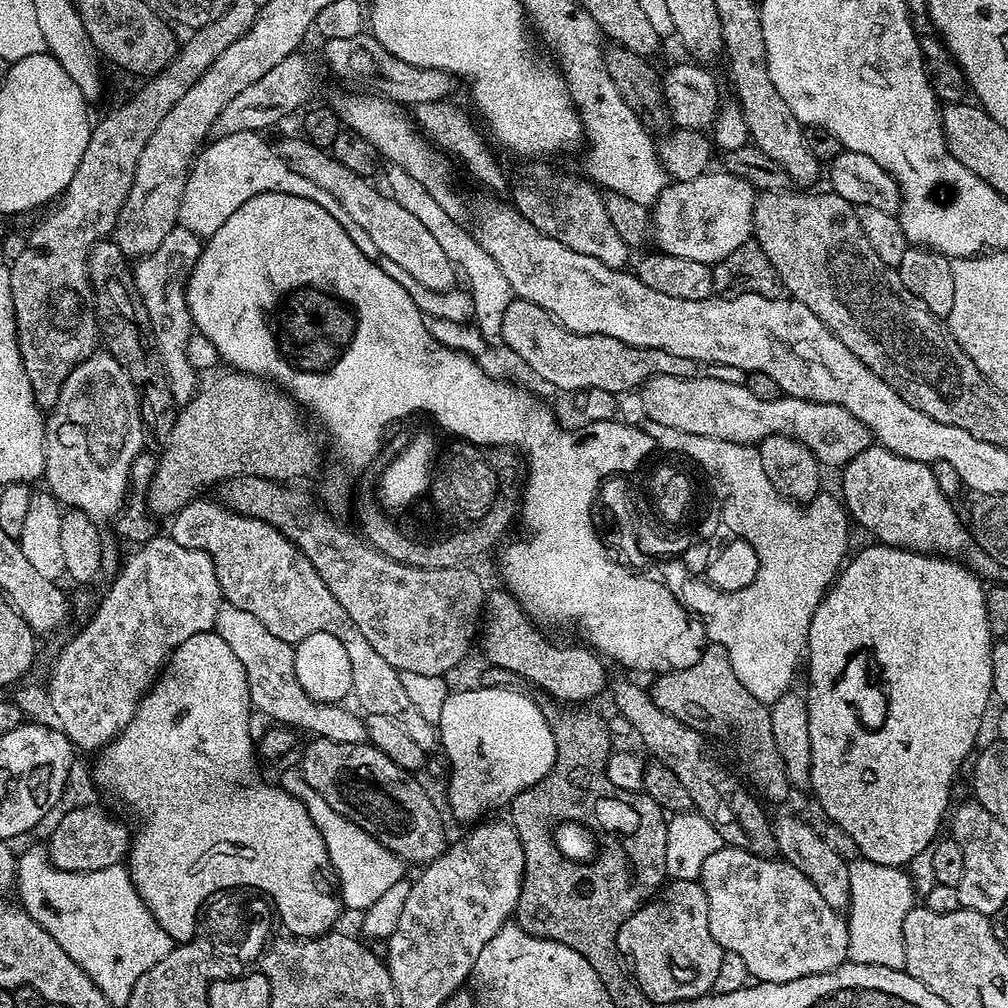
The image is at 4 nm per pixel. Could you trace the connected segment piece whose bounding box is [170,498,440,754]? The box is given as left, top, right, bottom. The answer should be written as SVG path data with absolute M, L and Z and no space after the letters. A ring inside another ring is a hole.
M204 499L191 500L185 508L180 509L171 517L170 535L174 542L178 542L178 546L202 550L212 559L214 570L218 574L221 597L227 603L238 606L238 610L246 610L248 613L254 614L254 618L258 618L258 622L262 622L262 626L266 626L266 630L270 630L270 634L282 638L282 642L293 646L302 642L302 638L310 638L310 634L322 634L323 632L334 634L334 638L338 638L338 642L342 642L348 647L348 653L352 656L352 692L354 700L356 696L357 702L365 708L365 713L368 716L382 714L382 718L394 718L394 722L398 722L398 726L402 726L402 730L406 730L406 734L410 734L410 739L417 746L422 746L424 753L435 753L440 748L440 734L437 725L431 720L422 718L422 714L418 714L418 709L410 703L410 697L406 695L406 690L402 686L400 673L394 666L390 666L390 662L386 662L386 658L382 658L382 654L378 654L378 650L374 650L374 646L370 646L370 642L366 642L366 638L362 638L362 630L358 630L358 626L354 626L350 614L346 614L346 610L342 610L342 602L338 602L338 598L334 598L334 594L330 594L326 582L322 582L322 578L318 574L318 570L314 570L310 558L306 558L300 553L300 549L291 540L287 540L273 524L267 524L265 520L259 520L254 516L238 514L234 510L224 507L223 503L217 502L215 499L213 499L214 501Z

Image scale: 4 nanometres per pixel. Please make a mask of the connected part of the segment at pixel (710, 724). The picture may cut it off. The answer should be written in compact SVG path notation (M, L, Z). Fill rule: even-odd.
M709 643L694 666L686 666L686 670L661 672L653 680L656 681L650 684L650 695L659 708L676 712L680 719L688 720L696 727L708 728L709 731L722 730L736 737L740 755L746 755L750 771L756 777L751 787L765 801L773 800L780 804L788 795L793 795L794 789L786 774L786 762L782 762L774 743L774 733L770 730L769 705L758 702L758 698L754 698L754 694L738 682L738 674L734 674L734 666L730 666L730 658L721 644Z

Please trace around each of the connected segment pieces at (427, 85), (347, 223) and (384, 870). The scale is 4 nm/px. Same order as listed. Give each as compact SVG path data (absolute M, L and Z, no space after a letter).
M367 31L358 33L354 38L334 38L327 41L326 47L328 47L329 70L346 87L350 88L348 90L363 90L365 93L375 93L403 106L410 106L410 104L412 104L411 106L419 106L426 102L438 102L453 95L451 93L452 83L454 83L452 73L434 70L433 68L419 68L410 62L402 62L402 58L394 58L394 54L390 54L390 50L386 50L386 46L382 46L382 42L375 40Z
M239 132L215 137L201 147L195 160L191 161L186 190L182 190L179 227L190 230L195 236L207 238L214 234L214 230L219 230L226 223L226 218L230 218L230 214L234 214L234 210L238 210L238 206L242 206L242 202L246 202L251 196L267 192L298 194L298 198L310 198L318 202L322 210L327 210L331 216L338 218L346 234L350 234L354 246L358 246L358 250L362 250L366 258L376 260L380 252L374 246L373 239L346 214L338 198L334 198L334 195L322 190L321 186L316 186L309 179L296 174L264 138L259 132Z
M295 767L292 768L286 769L281 774L280 780L278 779L279 787L286 789L294 798L301 800L314 826L318 826L326 844L328 862L334 873L335 883L338 885L341 905L345 909L353 908L356 914L363 913L364 909L372 906L390 886L405 879L405 861L390 850L386 850L386 846L382 846L378 838L370 838L370 834L366 834L362 826L354 826L350 818L342 818L342 814L338 814L338 810L328 805L326 798L322 798L322 794L318 794L308 785L304 775Z

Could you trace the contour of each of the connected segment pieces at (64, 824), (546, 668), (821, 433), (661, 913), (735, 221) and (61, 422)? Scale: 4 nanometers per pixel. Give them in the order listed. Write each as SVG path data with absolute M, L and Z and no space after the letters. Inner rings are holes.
M96 804L85 808L72 808L52 828L52 837L46 843L46 851L52 865L67 872L89 872L106 870L121 863L132 847L130 828L120 820L115 820L108 812L103 812Z
M507 590L489 591L484 598L482 623L478 631L478 648L484 651L487 663L501 668L513 677L521 676L536 688L549 692L553 701L580 706L605 691L610 675L604 670L605 661L593 649L576 644L551 644L539 632L537 621L524 611ZM580 647L580 648L579 648ZM604 663L604 664L603 664ZM605 683L605 684L604 684Z
M655 376L647 380L638 392L645 417L662 426L674 426L674 430L682 430L686 434L753 446L759 445L767 436L789 436L802 442L821 465L828 467L829 464L836 470L858 458L862 450L873 447L872 431L842 406L786 395L781 395L779 400L763 400L750 394L747 383L735 384L732 380L719 380L716 376L702 376Z
M674 880L665 883L647 904L630 914L630 918L622 922L616 935L616 951L621 957L626 958L632 979L656 1006L675 1006L683 1000L696 1000L699 996L709 995L714 986L714 978L718 978L718 970L722 967L725 954L720 944L714 942L714 934L710 934L706 894L702 886L694 880Z
M709 170L690 182L669 182L658 194L652 213L654 244L659 251L690 258L709 266L753 239L752 223L757 189L750 182L723 170Z
M97 350L90 358L86 358L66 378L62 390L58 394L58 402L47 413L44 421L44 475L42 477L47 491L61 502L74 502L75 507L83 508L87 516L97 522L115 521L121 508L126 503L132 464L140 452L145 451L144 436L146 429L144 417L140 414L140 392L136 384L122 370L107 350Z

